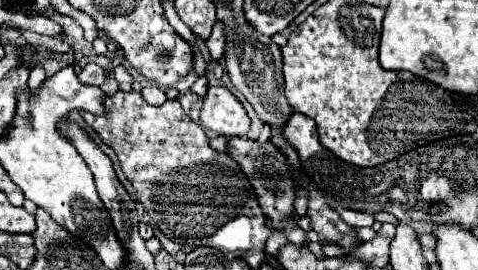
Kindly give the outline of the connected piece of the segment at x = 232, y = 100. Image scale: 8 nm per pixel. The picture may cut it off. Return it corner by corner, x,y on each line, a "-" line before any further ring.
209,86
201,106
201,124
219,136
243,136
251,120
241,102
225,86

